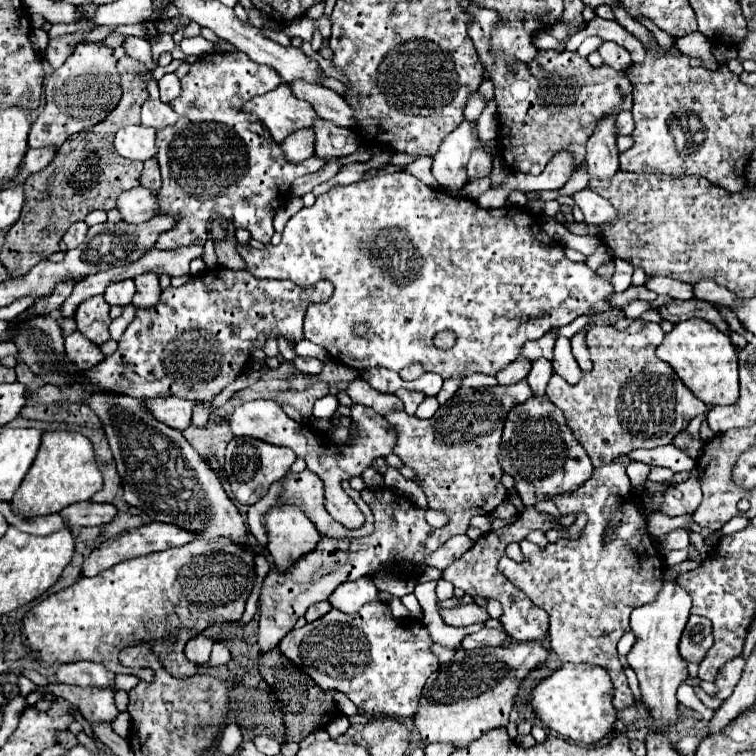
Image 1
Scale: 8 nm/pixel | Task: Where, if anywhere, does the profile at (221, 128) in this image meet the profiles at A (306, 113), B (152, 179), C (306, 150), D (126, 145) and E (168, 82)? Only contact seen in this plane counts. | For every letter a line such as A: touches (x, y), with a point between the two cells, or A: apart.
A: touches (256, 96)
B: touches (160, 175)
C: touches (290, 160)
D: touches (156, 142)
E: touches (180, 93)

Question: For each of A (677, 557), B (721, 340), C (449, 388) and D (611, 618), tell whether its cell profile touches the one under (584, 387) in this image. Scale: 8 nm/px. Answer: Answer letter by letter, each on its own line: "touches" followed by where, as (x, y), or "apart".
A: apart
B: touches (677, 374)
C: apart
D: touches (609, 463)

